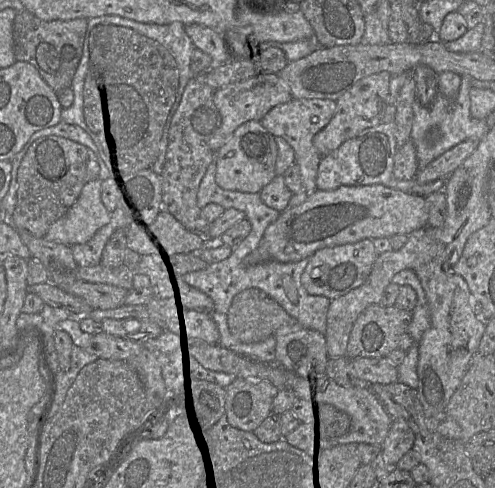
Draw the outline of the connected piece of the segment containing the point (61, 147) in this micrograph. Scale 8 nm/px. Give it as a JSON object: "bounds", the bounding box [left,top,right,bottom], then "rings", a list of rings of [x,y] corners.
{"bounds":[9,135,90,237],"rings":[[[55,135],[35,140],[18,169],[17,202],[9,222],[17,231],[27,231],[35,237],[44,237],[50,226],[75,203],[89,181],[90,158],[83,145]]]}

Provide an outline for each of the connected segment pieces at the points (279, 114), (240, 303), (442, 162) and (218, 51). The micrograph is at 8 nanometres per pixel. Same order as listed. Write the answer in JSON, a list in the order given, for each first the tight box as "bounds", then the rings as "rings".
[{"bounds":[260,99,336,195],"rings":[[[292,99],[271,109],[260,121],[274,137],[285,139],[294,149],[305,191],[308,195],[317,188],[318,169],[322,155],[313,144],[314,136],[328,125],[336,111],[336,101],[329,99]]]},{"bounds":[228,288,301,343],"rings":[[[258,288],[237,294],[228,310],[232,334],[244,343],[260,342],[280,329],[301,326],[284,308]]]},{"bounds":[414,140,479,184],"rings":[[[466,140],[455,145],[420,169],[414,178],[415,182],[427,184],[437,179],[448,178],[473,153],[478,143],[479,141]]]},{"bounds":[184,24,233,65],"rings":[[[188,24],[184,26],[184,31],[195,48],[211,56],[214,65],[224,64],[233,58],[223,36],[212,29],[197,24]]]}]

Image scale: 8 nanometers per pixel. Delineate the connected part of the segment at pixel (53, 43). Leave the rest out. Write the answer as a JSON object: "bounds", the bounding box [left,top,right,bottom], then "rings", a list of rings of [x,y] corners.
{"bounds":[13,12,88,90],"rings":[[[17,12],[13,24],[14,54],[16,61],[28,62],[54,90],[71,87],[73,77],[83,55],[88,19],[44,21],[33,13]]]}

